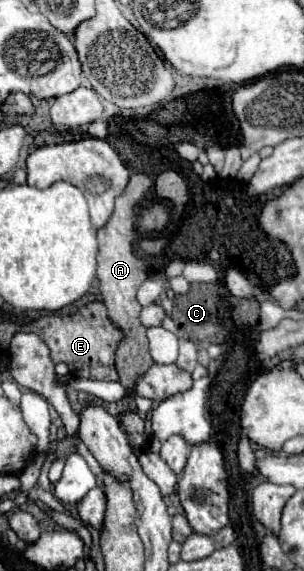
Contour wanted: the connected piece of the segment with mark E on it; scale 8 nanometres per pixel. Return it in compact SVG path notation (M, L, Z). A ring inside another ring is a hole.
M93 301L71 315L45 315L25 327L27 331L37 333L51 349L55 363L67 363L73 377L97 379L97 381L115 381L115 349L121 339L121 331L109 321L107 309L101 301Z

